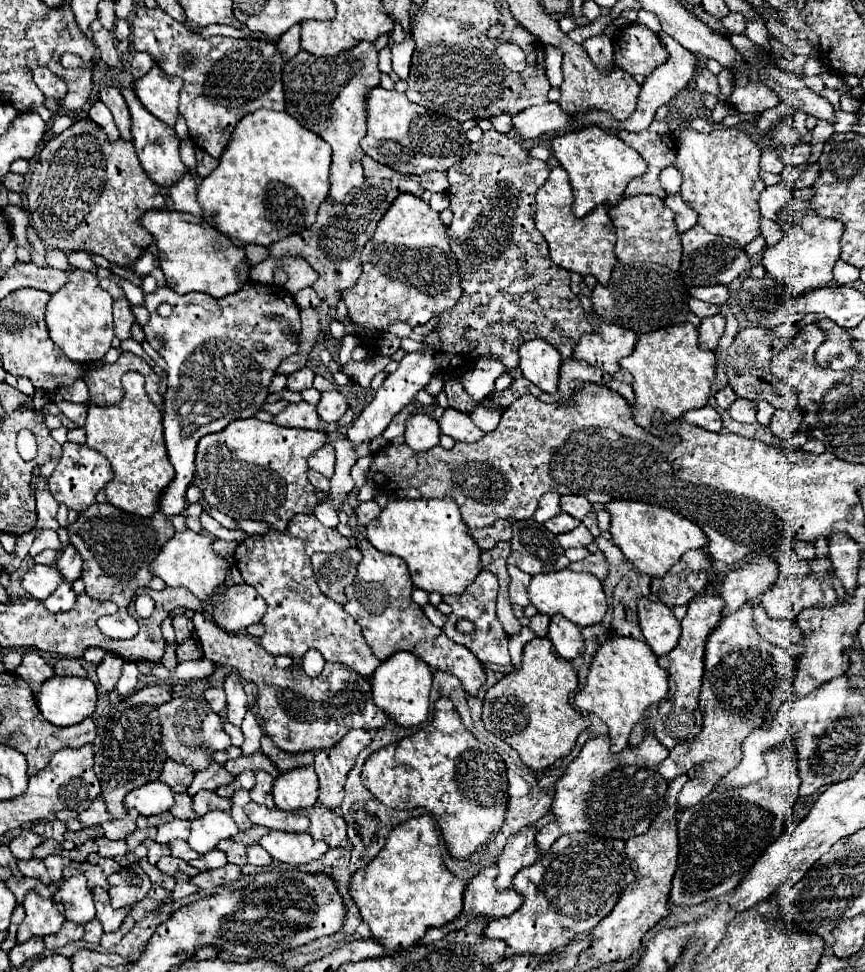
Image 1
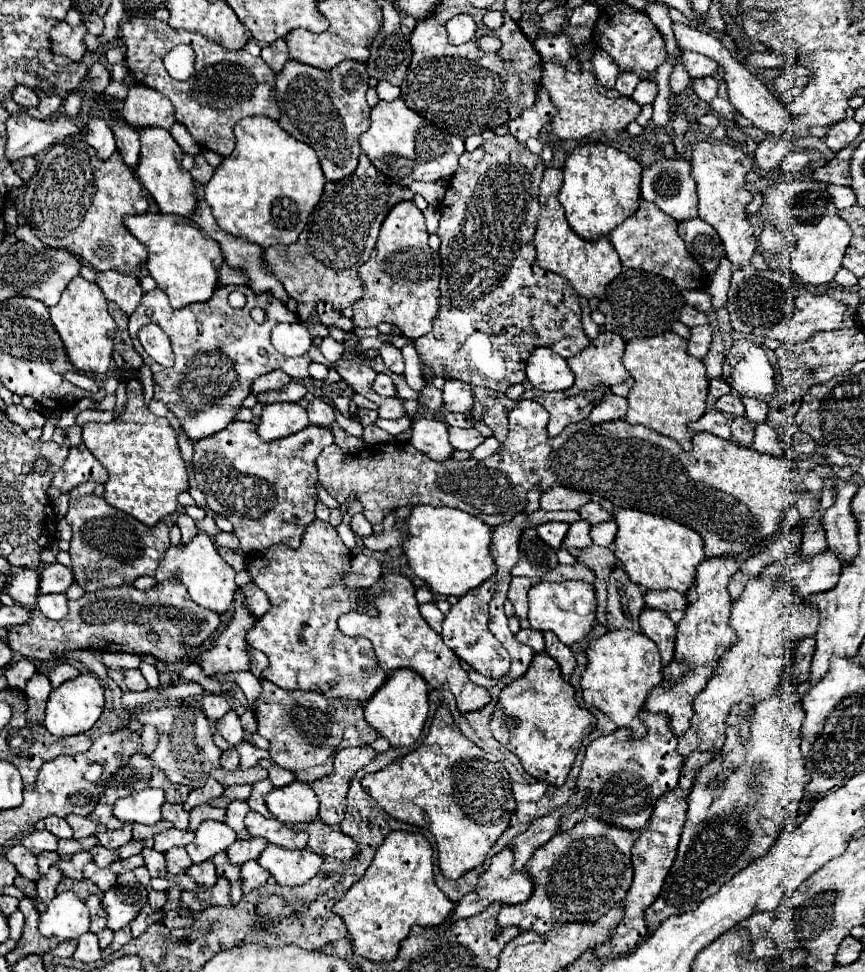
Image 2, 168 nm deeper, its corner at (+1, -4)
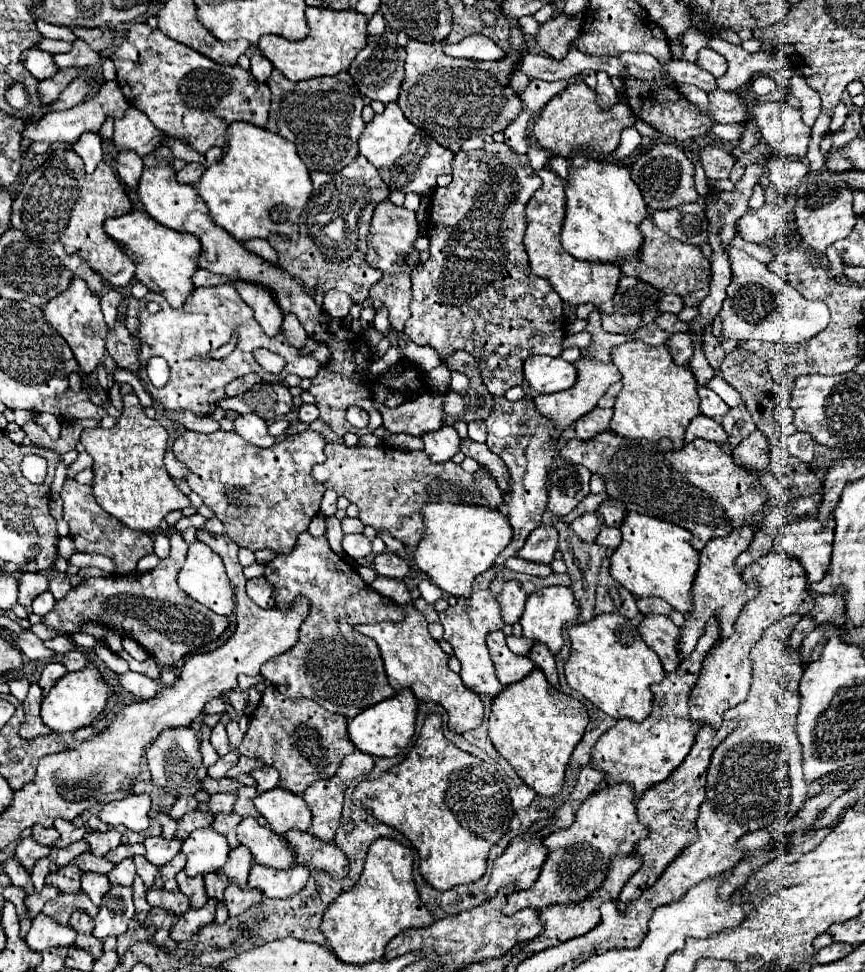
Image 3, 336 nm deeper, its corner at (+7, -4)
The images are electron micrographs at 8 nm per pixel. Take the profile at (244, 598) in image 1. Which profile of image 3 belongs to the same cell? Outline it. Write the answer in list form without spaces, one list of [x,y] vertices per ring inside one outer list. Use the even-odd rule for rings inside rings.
[[[263,576],[247,580],[247,594],[261,608],[273,608],[275,606],[275,588]]]

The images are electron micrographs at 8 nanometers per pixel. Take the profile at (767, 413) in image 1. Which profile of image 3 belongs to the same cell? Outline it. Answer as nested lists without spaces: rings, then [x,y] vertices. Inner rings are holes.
[[[713,376],[713,380],[709,380],[707,386],[709,386],[709,388],[727,404],[727,406],[743,404],[743,402],[741,402],[741,394],[739,394],[735,388],[731,388],[721,376]]]

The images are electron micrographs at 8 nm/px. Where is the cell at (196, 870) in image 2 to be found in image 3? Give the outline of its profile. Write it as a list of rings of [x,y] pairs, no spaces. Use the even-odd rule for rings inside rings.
[[[179,872],[175,876],[177,884],[179,884],[179,890],[189,898],[189,904],[193,908],[203,908],[205,906],[205,900],[207,900],[207,894],[205,894],[205,886],[203,886],[203,878],[201,876],[195,876],[195,878],[189,878],[185,876],[183,872]]]

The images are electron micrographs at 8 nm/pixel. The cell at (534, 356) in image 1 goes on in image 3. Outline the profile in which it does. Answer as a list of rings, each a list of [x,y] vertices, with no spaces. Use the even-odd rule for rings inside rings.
[[[529,356],[525,360],[525,378],[539,394],[551,394],[569,390],[577,382],[577,368],[561,356]]]

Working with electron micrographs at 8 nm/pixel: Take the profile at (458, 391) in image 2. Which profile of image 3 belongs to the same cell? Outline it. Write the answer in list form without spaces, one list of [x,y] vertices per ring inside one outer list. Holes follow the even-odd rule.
[[[421,394],[413,400],[405,400],[397,408],[387,408],[375,400],[373,403],[381,412],[383,428],[391,434],[423,436],[441,428],[441,416],[443,416],[441,394]]]

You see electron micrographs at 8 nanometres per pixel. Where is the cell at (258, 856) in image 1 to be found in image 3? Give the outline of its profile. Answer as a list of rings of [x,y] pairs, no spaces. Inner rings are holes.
[[[233,884],[227,886],[225,896],[223,896],[225,906],[227,906],[227,910],[229,910],[229,916],[239,916],[241,912],[245,912],[245,910],[249,910],[251,906],[259,904],[261,898],[263,898],[263,896],[261,896],[257,890],[249,888],[249,886],[245,886],[245,888],[233,888]]]

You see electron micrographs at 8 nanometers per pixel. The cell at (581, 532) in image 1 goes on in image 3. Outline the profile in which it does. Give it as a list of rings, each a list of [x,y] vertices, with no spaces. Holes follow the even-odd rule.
[[[599,512],[583,514],[583,516],[575,518],[571,524],[573,524],[573,530],[577,532],[577,536],[581,536],[581,540],[589,540],[589,542],[593,542],[597,538],[597,534],[601,532],[601,528],[605,526],[603,516],[599,516]]]

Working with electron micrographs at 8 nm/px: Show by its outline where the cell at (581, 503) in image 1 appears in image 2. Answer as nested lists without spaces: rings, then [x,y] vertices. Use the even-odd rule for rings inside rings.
[[[587,502],[583,508],[577,510],[581,520],[587,520],[589,524],[599,524],[605,520],[611,520],[611,514],[607,510],[603,510],[603,506],[599,502]]]

